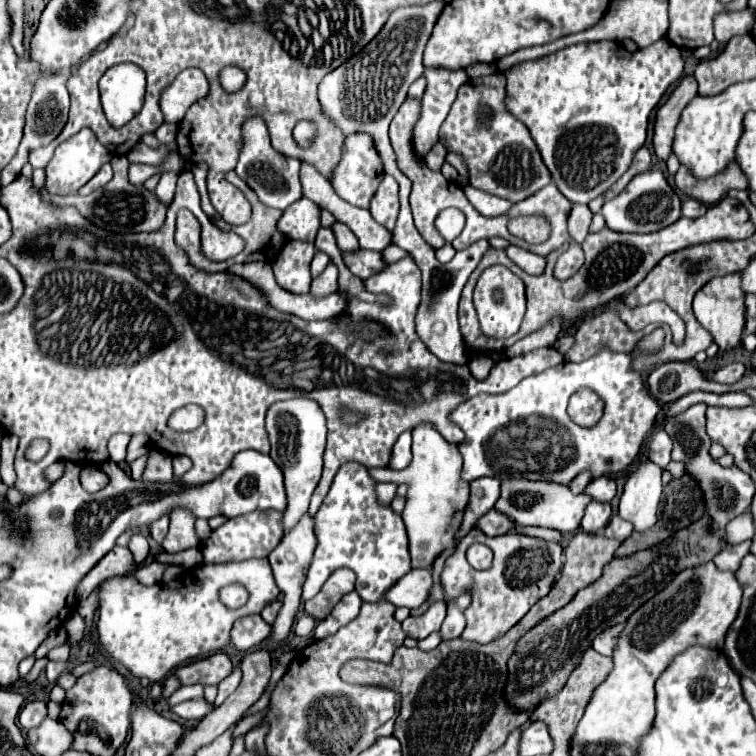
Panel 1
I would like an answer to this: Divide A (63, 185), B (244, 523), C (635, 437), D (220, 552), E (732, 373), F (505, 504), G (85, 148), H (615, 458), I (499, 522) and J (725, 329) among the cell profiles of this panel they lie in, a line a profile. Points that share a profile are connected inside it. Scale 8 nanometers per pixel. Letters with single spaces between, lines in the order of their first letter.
A G
B D
C H
E
F
I
J

